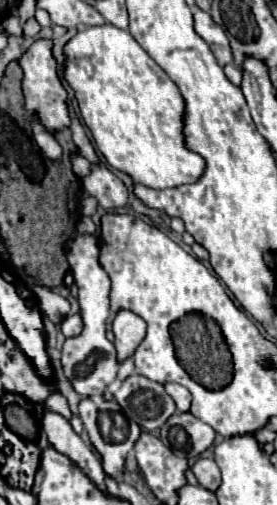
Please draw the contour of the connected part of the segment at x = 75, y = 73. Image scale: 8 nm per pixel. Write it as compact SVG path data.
M113 24L91 26L69 40L65 54L65 78L75 90L81 116L99 152L115 170L155 190L199 180L205 160L185 146L185 100L177 84L127 30Z

